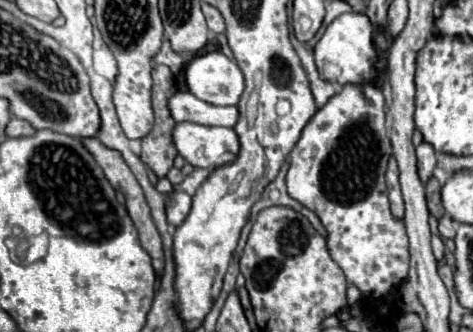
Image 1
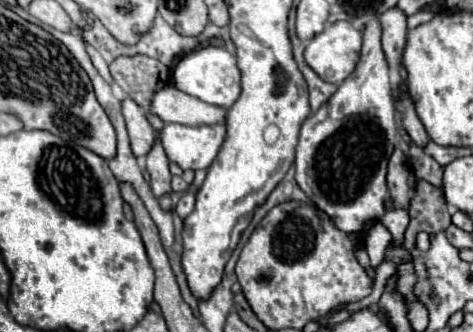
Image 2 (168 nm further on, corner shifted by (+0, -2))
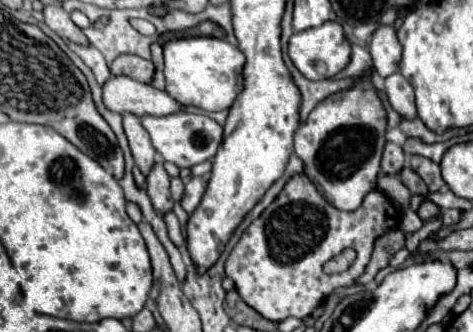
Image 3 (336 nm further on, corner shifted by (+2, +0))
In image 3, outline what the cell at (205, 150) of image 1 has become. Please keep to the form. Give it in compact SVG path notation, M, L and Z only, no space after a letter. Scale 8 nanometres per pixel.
M180 111L174 115L166 115L166 117L148 115L142 119L142 123L144 123L146 131L150 133L150 139L152 139L152 145L156 147L156 151L162 153L162 159L174 163L176 167L194 167L198 163L212 159L222 141L222 127L208 115Z

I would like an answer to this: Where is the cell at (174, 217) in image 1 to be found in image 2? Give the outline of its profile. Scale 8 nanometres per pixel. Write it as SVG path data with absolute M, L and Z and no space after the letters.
M186 191L186 193L180 197L180 201L178 201L178 205L176 205L176 211L178 211L178 215L180 215L182 219L188 217L188 215L194 211L194 201L196 201L194 191Z

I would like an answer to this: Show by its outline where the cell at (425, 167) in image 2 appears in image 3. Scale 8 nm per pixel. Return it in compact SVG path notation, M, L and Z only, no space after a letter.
M410 155L410 167L424 179L424 183L428 185L430 191L440 191L444 189L444 179L440 175L440 165L434 163L428 157L422 155Z

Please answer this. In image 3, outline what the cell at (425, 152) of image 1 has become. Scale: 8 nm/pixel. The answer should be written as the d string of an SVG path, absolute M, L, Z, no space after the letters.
M394 73L384 83L384 93L392 105L392 109L402 115L404 119L416 119L416 103L414 103L414 89L400 73Z

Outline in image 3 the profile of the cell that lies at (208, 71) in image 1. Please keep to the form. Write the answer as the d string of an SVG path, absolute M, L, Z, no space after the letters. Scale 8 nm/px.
M192 37L170 41L164 45L164 65L166 91L184 107L198 107L204 111L230 109L236 95L242 91L244 55L224 39Z

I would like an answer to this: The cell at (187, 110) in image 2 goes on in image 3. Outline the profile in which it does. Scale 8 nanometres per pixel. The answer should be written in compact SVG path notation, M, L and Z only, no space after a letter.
M110 77L104 87L104 105L110 111L130 111L138 117L146 115L174 115L184 109L174 97L168 95L164 89L156 89L152 85L134 81L130 77Z

